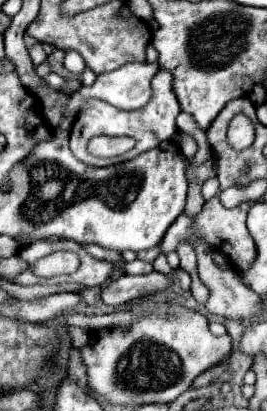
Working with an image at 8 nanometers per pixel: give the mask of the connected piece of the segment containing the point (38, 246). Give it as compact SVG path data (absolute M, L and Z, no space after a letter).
M36 241L36 243L30 243L30 245L20 247L16 255L18 255L20 259L26 259L26 261L32 265L36 259L40 259L40 257L44 257L44 255L50 255L52 251L58 251L58 249L68 249L68 251L70 251L70 247L74 247L72 241L64 241L64 243Z

